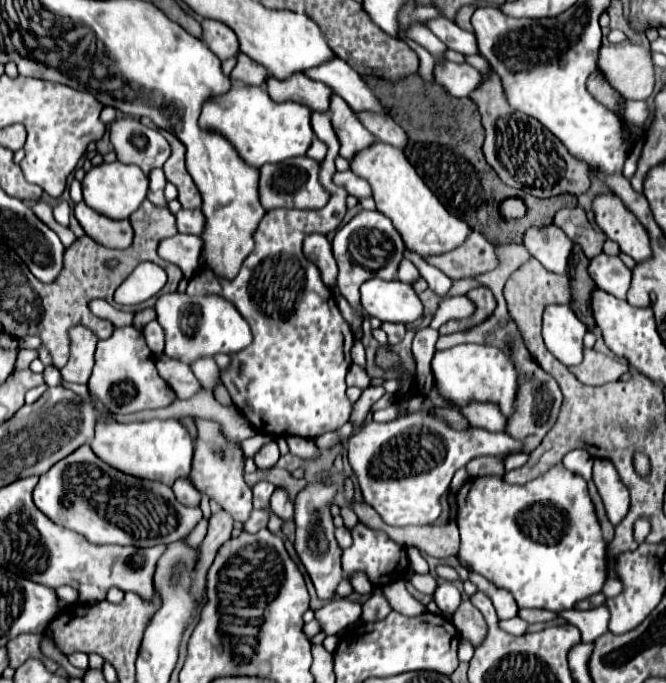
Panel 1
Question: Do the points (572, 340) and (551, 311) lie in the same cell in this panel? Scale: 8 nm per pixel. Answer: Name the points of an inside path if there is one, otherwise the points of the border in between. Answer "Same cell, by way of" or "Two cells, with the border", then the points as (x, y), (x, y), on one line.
Same cell, by way of (569, 342)

